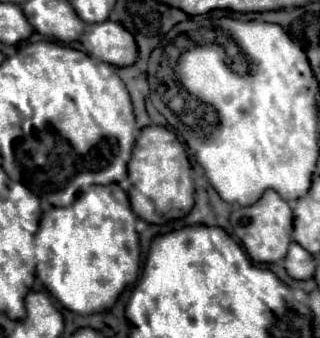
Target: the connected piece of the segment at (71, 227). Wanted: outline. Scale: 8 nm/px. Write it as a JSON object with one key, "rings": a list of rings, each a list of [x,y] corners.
{"rings":[[[108,184],[108,186],[92,186],[90,190],[80,193],[72,206],[66,208],[52,208],[48,212],[44,212],[42,220],[40,220],[40,230],[34,238],[34,246],[36,246],[36,256],[38,256],[38,266],[36,266],[36,276],[38,280],[48,288],[48,292],[68,310],[76,312],[76,314],[92,314],[92,312],[102,312],[106,308],[112,308],[116,298],[120,296],[125,289],[134,284],[140,272],[140,244],[138,244],[138,232],[136,232],[136,214],[130,210],[130,202],[126,192],[118,186],[118,184]]]}

